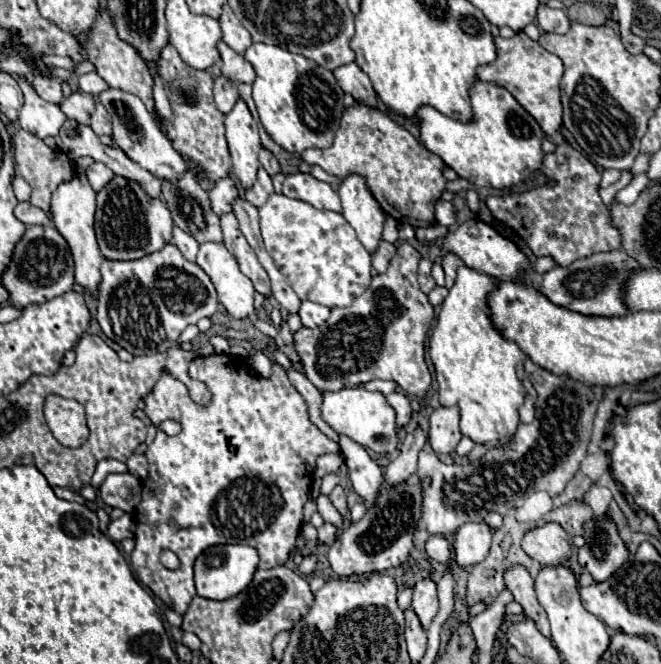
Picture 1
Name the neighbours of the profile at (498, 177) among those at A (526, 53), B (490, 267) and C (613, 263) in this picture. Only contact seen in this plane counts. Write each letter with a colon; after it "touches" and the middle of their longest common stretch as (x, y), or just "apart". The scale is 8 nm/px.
A: touches (517, 102)
B: apart
C: apart

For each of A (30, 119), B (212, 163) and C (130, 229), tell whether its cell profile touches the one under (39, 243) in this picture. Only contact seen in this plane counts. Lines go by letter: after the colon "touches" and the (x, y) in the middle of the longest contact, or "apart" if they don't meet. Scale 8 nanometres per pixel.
A: apart
B: apart
C: apart

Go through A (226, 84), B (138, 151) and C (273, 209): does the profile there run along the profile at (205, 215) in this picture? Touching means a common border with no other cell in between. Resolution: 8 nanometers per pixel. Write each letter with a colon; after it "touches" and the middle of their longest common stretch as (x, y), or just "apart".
A: apart
B: touches (173, 180)
C: apart

